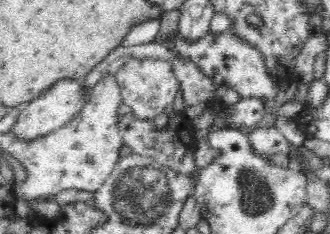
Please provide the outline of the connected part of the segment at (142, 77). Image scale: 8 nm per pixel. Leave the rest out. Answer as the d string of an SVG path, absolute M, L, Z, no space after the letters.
M130 57L128 63L122 64L115 74L120 84L121 101L142 120L153 119L164 109L172 106L174 95L180 88L178 76L174 73L174 66L170 60Z

